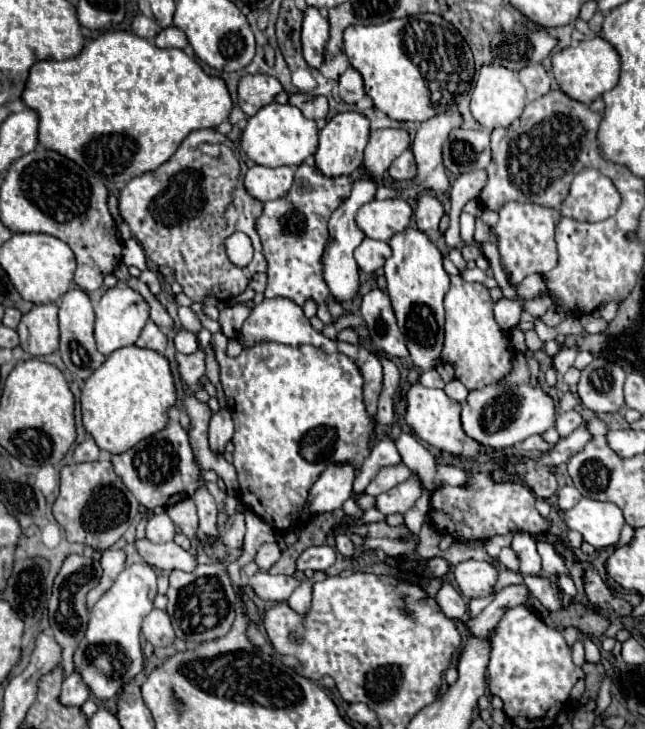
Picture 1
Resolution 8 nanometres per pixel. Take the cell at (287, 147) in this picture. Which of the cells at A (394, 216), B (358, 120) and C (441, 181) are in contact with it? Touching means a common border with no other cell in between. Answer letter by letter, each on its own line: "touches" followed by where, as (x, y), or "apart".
A: apart
B: touches (318, 140)
C: apart

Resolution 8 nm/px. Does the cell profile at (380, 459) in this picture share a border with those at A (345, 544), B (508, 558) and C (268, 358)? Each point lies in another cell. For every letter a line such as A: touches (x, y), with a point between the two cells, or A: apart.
A: apart
B: apart
C: touches (367, 457)

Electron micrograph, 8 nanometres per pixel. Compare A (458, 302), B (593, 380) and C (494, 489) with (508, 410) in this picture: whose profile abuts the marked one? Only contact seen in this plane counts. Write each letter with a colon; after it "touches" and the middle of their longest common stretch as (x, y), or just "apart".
A: touches (498, 380)
B: apart
C: apart

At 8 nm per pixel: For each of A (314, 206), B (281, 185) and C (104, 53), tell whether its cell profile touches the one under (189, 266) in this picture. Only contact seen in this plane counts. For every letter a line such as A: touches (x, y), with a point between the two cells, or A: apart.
A: touches (260, 238)
B: touches (248, 192)
C: touches (169, 157)

